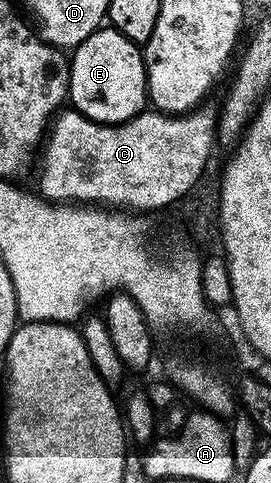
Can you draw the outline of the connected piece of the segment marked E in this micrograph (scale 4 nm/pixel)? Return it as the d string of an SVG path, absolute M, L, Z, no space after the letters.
M101 26L97 32L90 34L75 48L70 56L68 70L68 100L71 107L81 112L87 120L99 124L121 124L145 111L148 100L148 71L144 69L144 53L141 45L126 38L118 29Z

